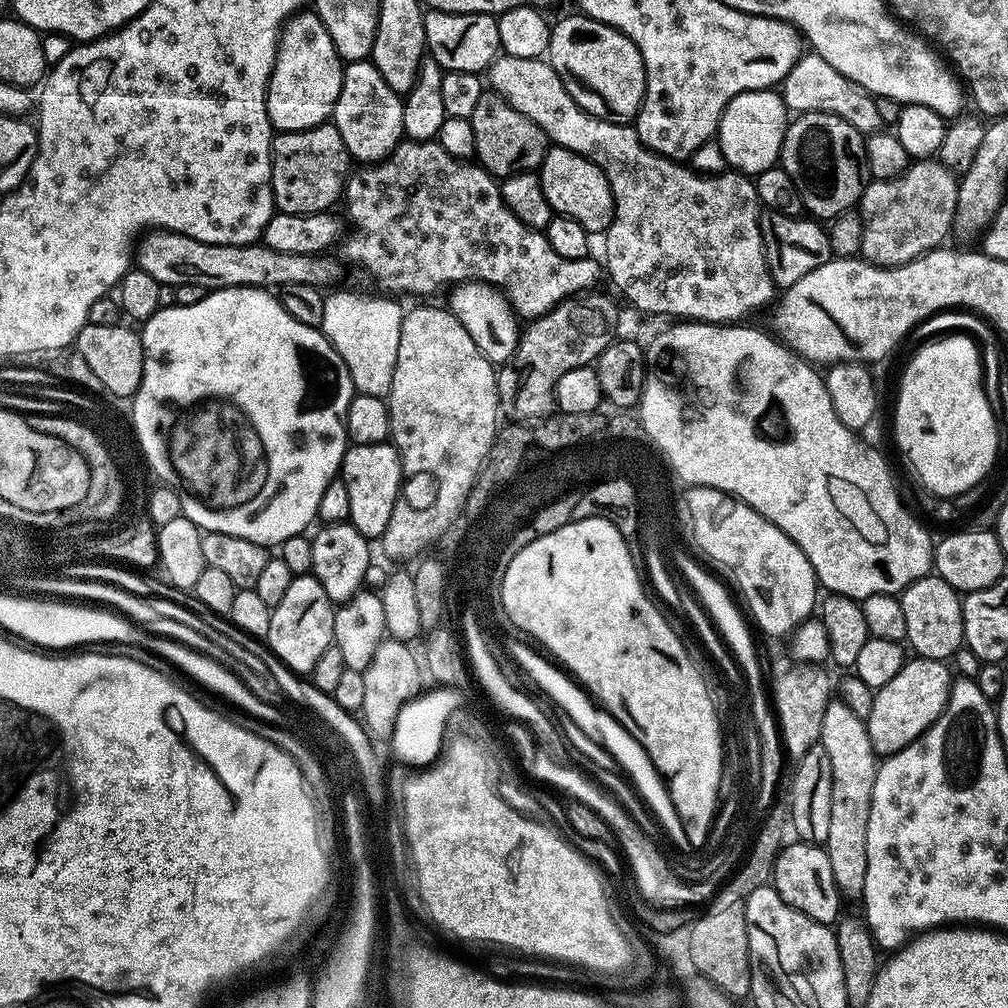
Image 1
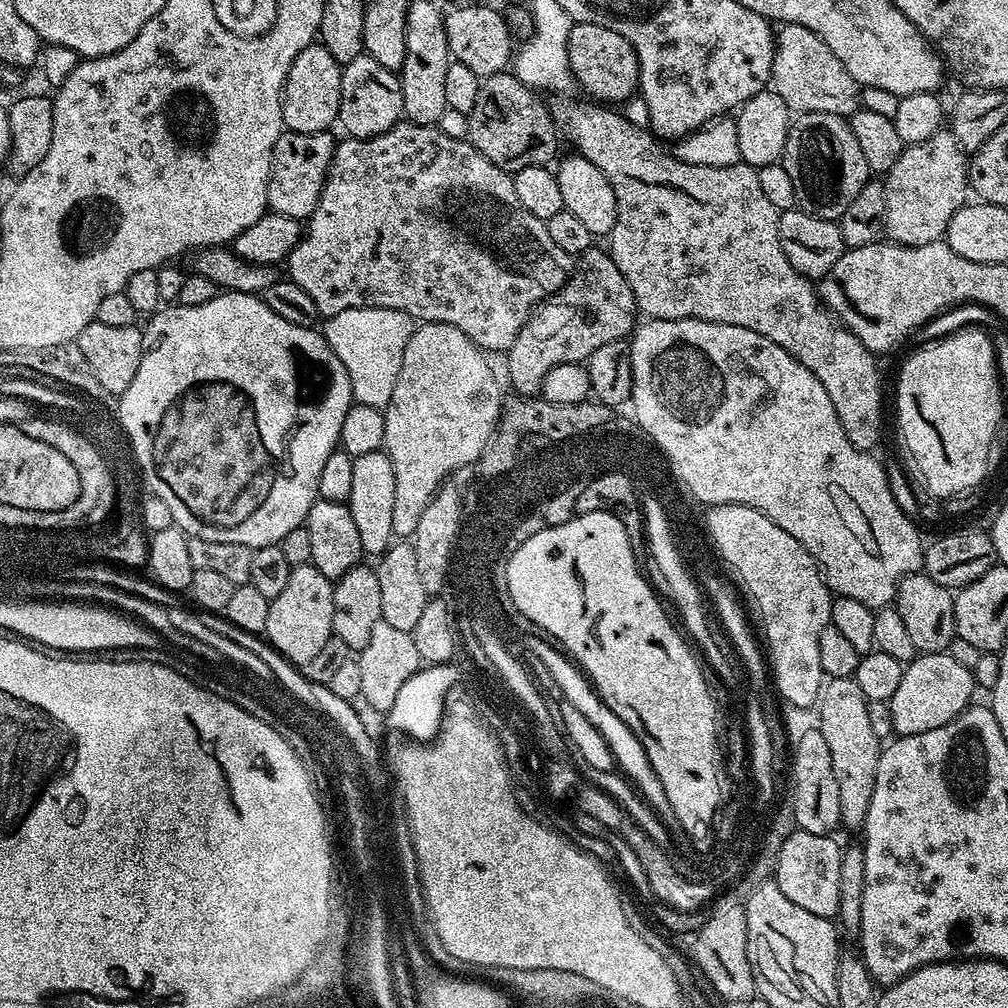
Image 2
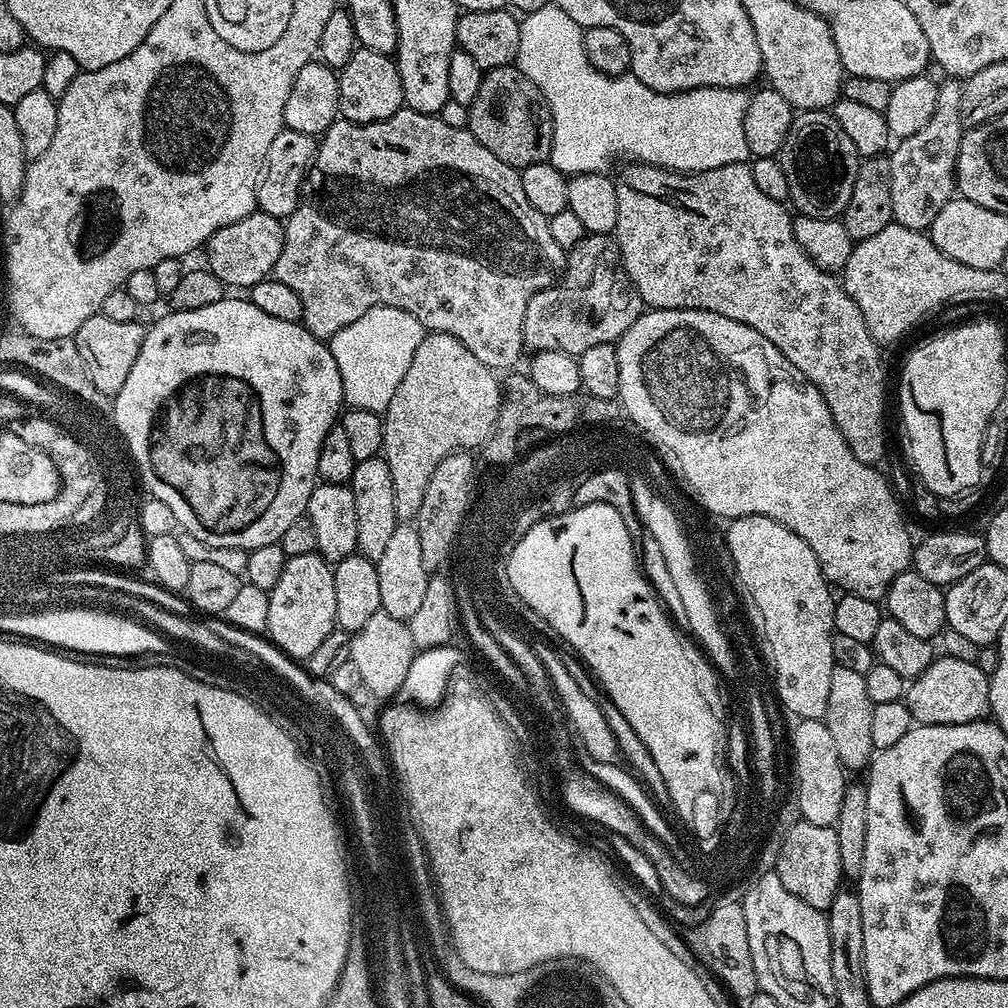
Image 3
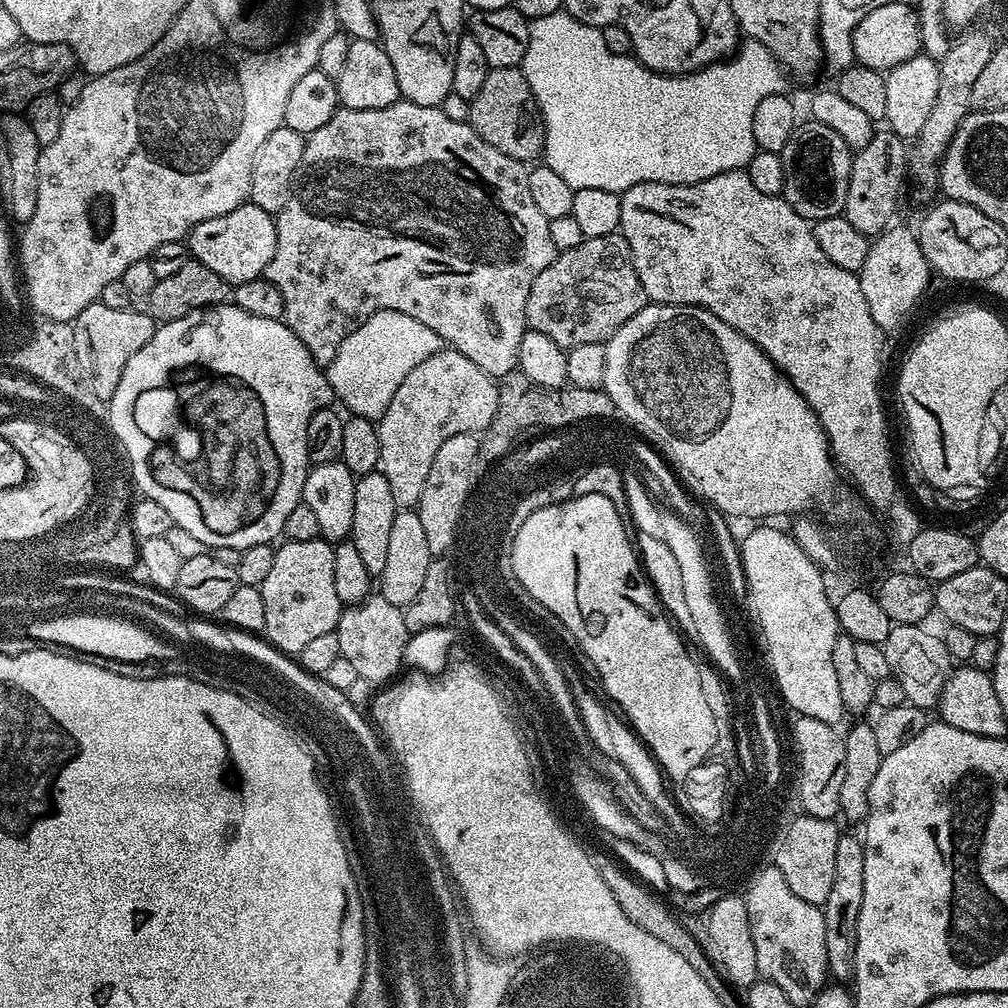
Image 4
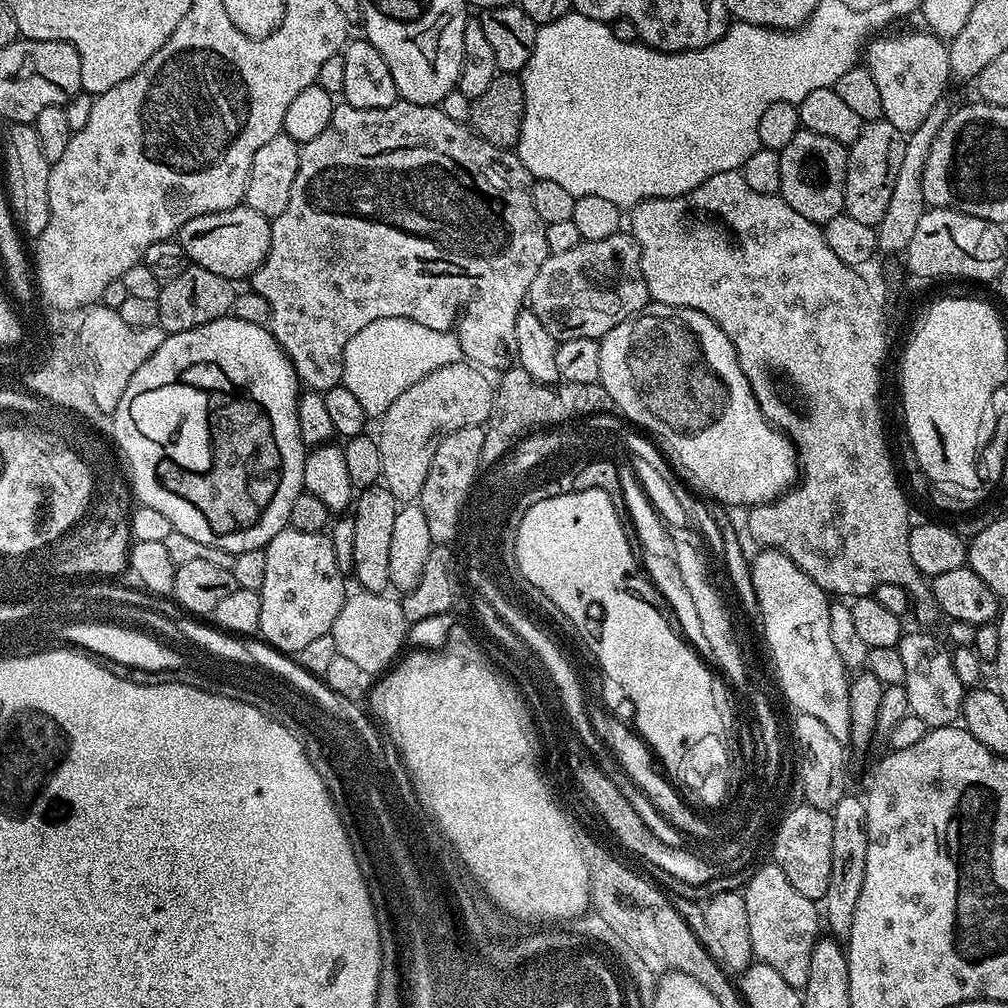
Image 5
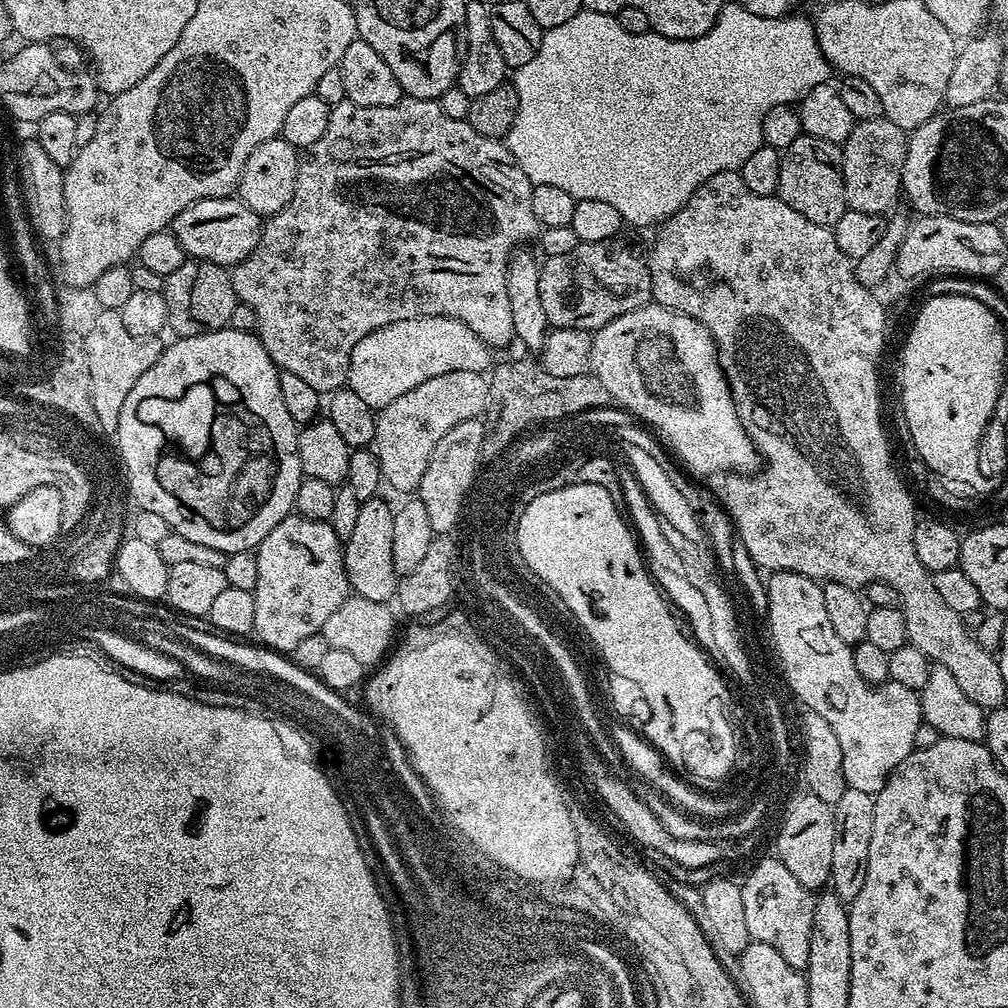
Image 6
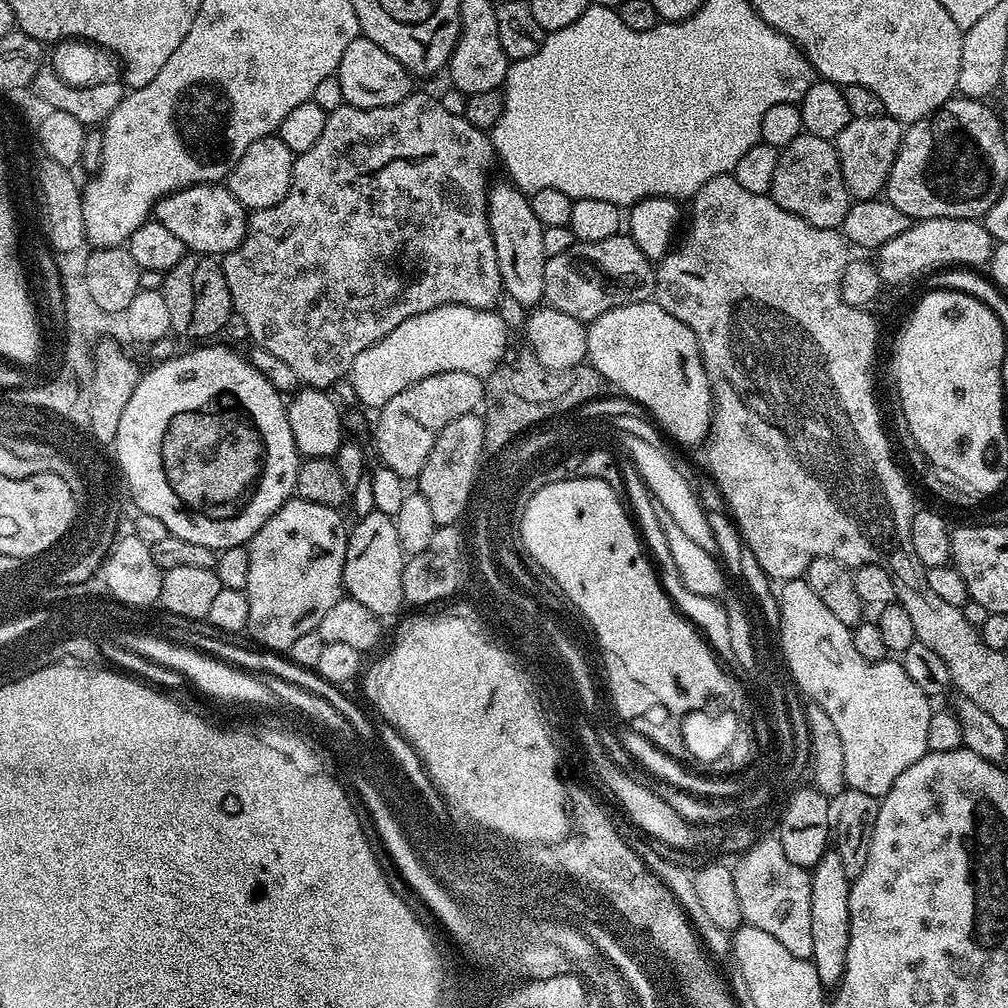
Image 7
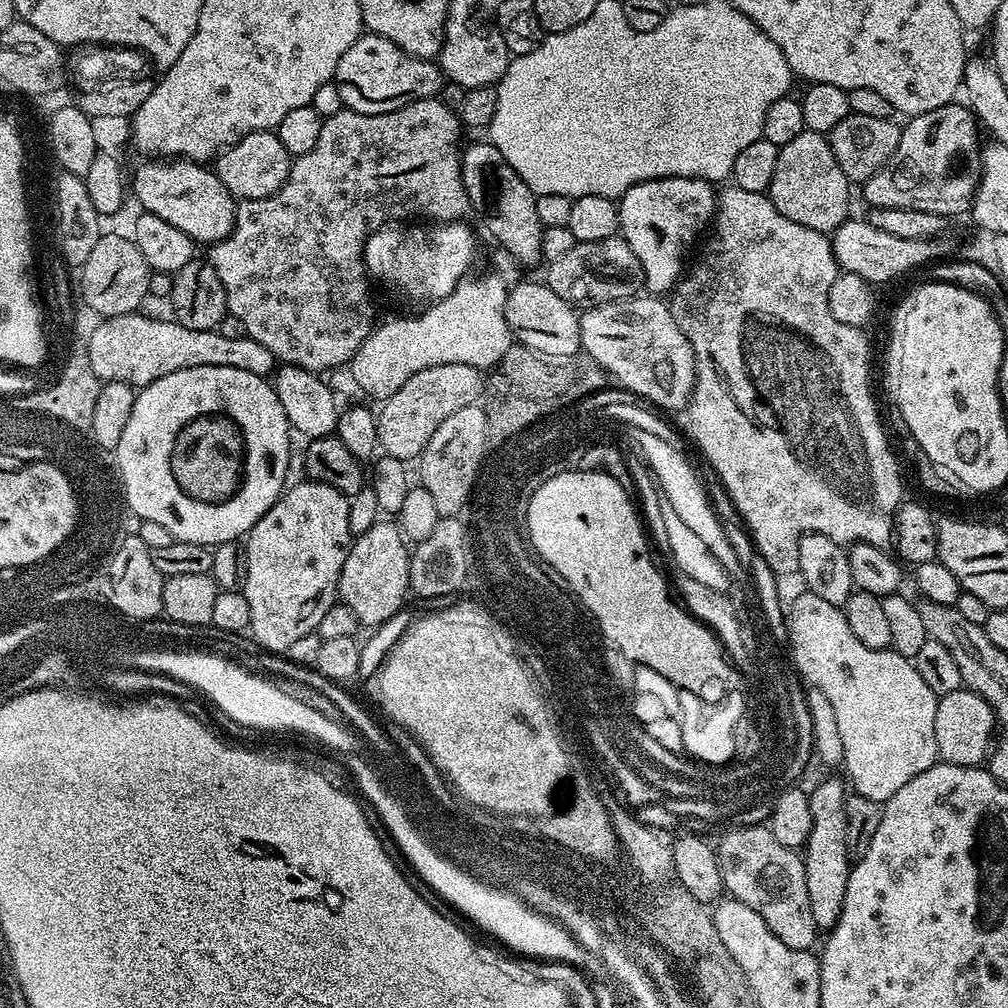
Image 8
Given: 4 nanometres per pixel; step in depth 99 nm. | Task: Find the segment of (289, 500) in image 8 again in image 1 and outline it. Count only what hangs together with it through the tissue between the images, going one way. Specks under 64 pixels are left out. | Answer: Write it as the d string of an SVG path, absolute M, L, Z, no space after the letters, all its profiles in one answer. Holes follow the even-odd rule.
M293 576L290 590L286 590L282 602L272 608L267 647L290 671L311 674L314 662L318 662L318 658L322 658L323 652L334 642L335 617L336 608L316 576Z

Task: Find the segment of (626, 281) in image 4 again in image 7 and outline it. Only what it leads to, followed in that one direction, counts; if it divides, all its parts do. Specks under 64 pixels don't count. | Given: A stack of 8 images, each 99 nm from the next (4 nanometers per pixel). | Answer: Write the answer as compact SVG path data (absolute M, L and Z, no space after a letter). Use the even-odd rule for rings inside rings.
M617 234L610 238L602 238L602 242L577 242L570 250L562 254L548 257L546 262L546 286L543 303L554 310L562 310L562 314L570 314L570 318L578 318L585 322L597 320L606 310L614 310L618 306L637 304L643 300L652 300L656 295L656 270L653 261L649 260L642 250L627 234Z

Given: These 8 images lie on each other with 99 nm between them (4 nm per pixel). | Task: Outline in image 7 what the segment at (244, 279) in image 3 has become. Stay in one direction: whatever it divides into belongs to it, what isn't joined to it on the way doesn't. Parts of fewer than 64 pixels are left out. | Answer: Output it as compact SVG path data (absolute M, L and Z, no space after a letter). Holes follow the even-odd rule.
M220 182L214 184L195 184L189 188L182 188L179 192L172 192L163 196L156 204L154 218L162 226L167 226L177 238L182 238L185 249L192 252L203 252L205 256L223 258L228 252L233 252L244 241L244 235L248 229L249 213L230 194L230 190Z

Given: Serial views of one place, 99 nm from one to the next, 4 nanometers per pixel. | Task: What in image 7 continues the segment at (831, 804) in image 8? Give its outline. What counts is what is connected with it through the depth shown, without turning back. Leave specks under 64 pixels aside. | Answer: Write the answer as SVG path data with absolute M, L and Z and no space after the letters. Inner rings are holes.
M835 850L825 851L824 857L810 870L810 930L814 950L812 965L818 970L818 978L825 986L840 983L846 970L846 946L850 936L850 890L852 881L842 871L842 860Z

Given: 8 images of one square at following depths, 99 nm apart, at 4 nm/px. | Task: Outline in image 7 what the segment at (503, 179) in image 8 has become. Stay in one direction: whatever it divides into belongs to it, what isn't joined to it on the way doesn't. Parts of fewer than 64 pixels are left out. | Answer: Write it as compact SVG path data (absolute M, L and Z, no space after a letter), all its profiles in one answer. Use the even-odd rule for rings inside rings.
M503 182L488 194L488 221L490 234L494 238L494 250L498 254L500 287L505 297L509 296L524 310L531 310L544 299L546 286L546 262L548 255L542 250L544 227L538 222L534 210L530 210L528 196L515 184Z

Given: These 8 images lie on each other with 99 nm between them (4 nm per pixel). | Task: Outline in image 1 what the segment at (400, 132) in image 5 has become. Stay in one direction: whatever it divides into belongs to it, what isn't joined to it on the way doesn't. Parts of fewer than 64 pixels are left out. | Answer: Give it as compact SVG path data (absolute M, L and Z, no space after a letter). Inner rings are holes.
M405 139L380 163L357 167L349 175L347 184L344 185L342 204L348 207L349 221L347 220L347 223L349 225L352 223L356 227L356 232L349 231L347 233L346 239L339 245L338 252L341 252L339 255L345 261L348 259L350 263L357 264L360 268L365 268L377 280L376 284L380 287L377 289L383 290L388 294L405 292L408 296L432 296L443 284L448 284L447 286L467 284L469 282L490 284L503 292L504 297L511 302L512 309L516 311L516 315L521 321L531 322L538 316L544 316L548 312L553 312L555 308L560 307L563 300L568 300L572 296L578 296L595 289L599 285L596 283L599 282L600 276L602 280L602 264L599 259L567 260L566 258L561 258L550 247L550 242L545 238L541 229L526 226L504 205L504 199L500 196L500 184L497 177L492 176L485 168L481 168L479 163L459 160L456 156L450 155L436 140Z

